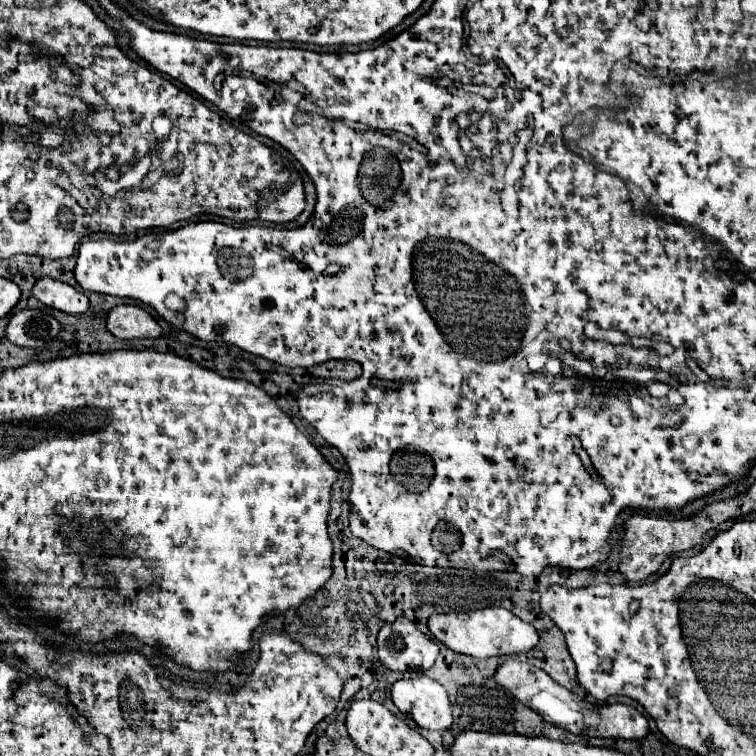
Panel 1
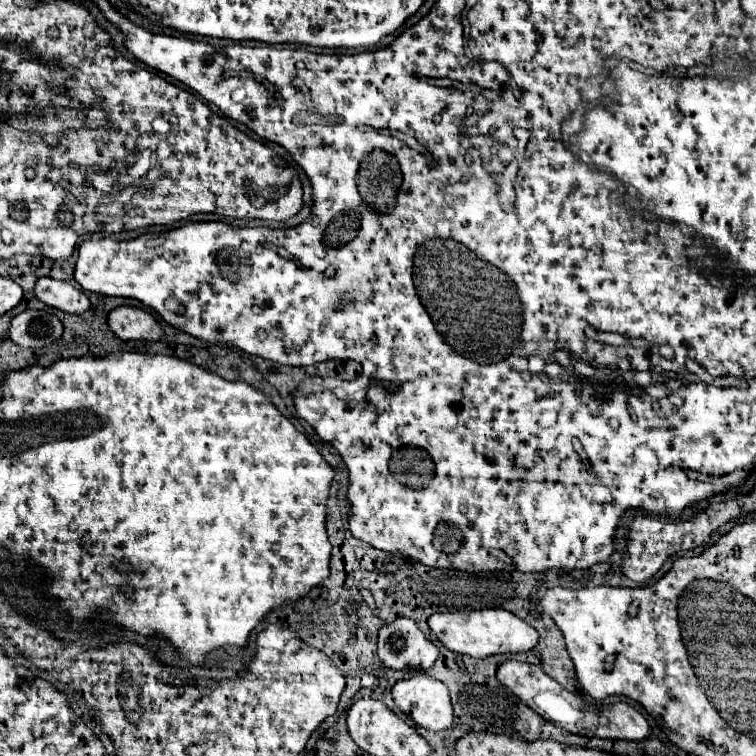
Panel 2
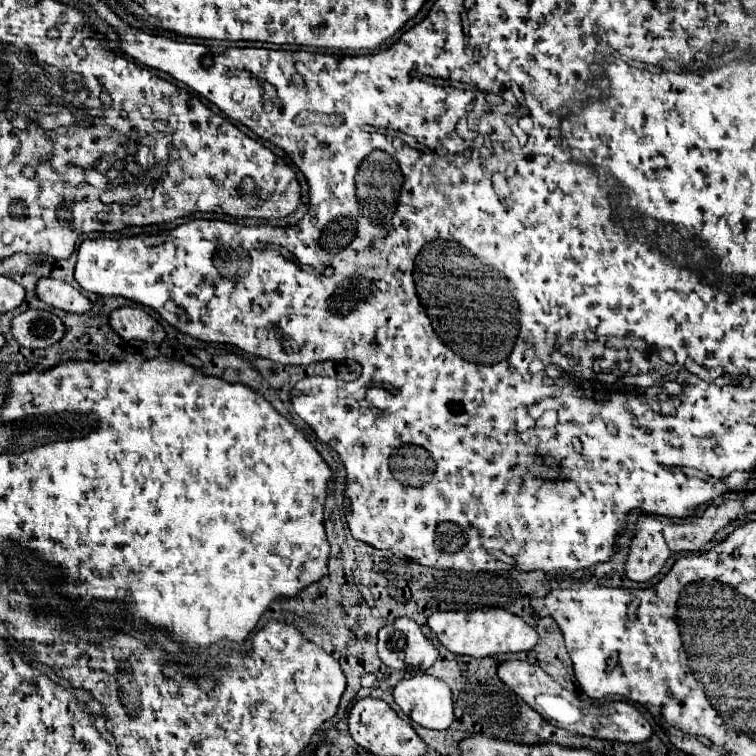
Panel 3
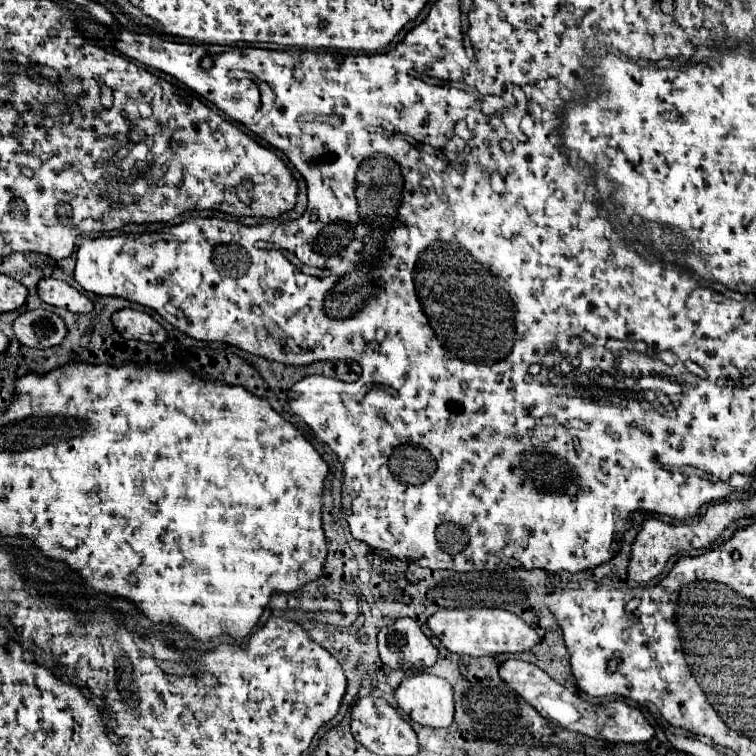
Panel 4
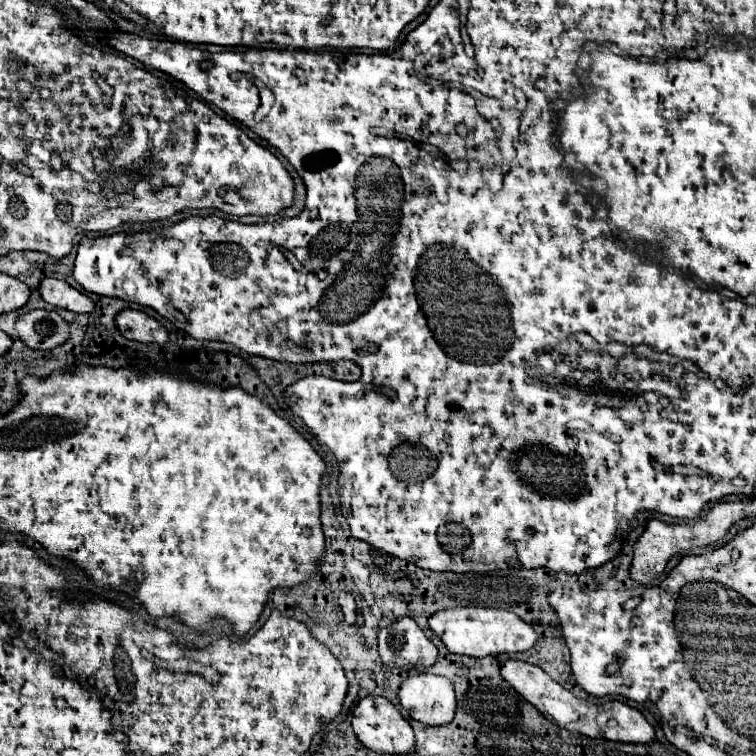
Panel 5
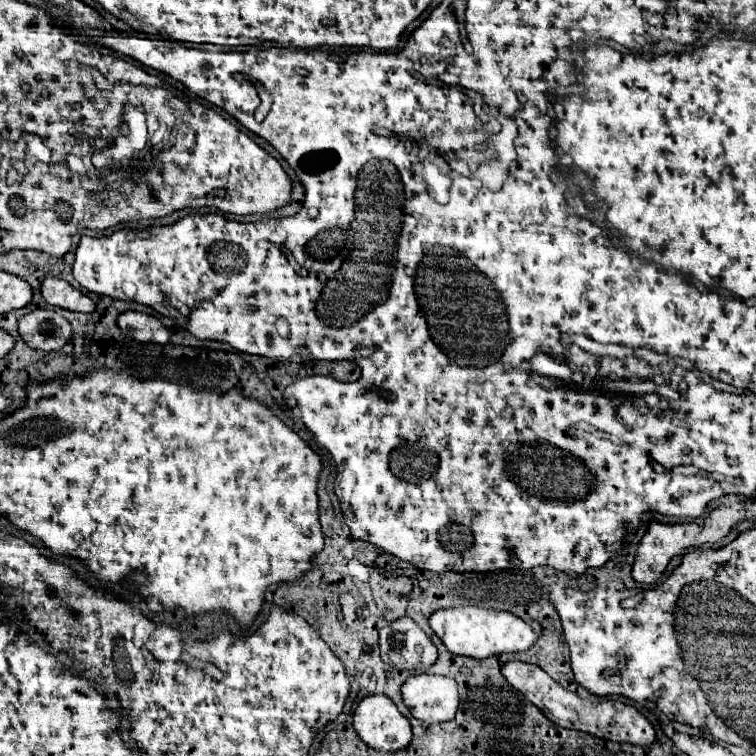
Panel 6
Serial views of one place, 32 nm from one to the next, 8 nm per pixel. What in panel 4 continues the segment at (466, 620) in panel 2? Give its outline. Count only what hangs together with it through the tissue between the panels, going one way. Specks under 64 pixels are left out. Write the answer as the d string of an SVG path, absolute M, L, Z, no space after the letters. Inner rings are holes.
M472 608L472 610L440 610L428 618L430 630L454 654L466 656L494 656L502 652L524 652L538 642L538 634L522 618L500 608Z

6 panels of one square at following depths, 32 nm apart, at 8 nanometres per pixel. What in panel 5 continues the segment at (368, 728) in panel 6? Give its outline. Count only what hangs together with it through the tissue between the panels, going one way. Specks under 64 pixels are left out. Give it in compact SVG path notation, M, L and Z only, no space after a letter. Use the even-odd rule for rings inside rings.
M366 696L356 704L352 712L352 730L356 738L376 754L412 754L416 750L412 726L384 696Z

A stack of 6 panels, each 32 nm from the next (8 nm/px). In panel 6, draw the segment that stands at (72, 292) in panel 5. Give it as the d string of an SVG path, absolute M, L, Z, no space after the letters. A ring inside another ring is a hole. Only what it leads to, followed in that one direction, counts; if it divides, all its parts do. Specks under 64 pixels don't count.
M46 278L42 282L42 298L58 308L66 308L72 312L94 312L94 302L80 290L72 288L66 280L60 278Z

